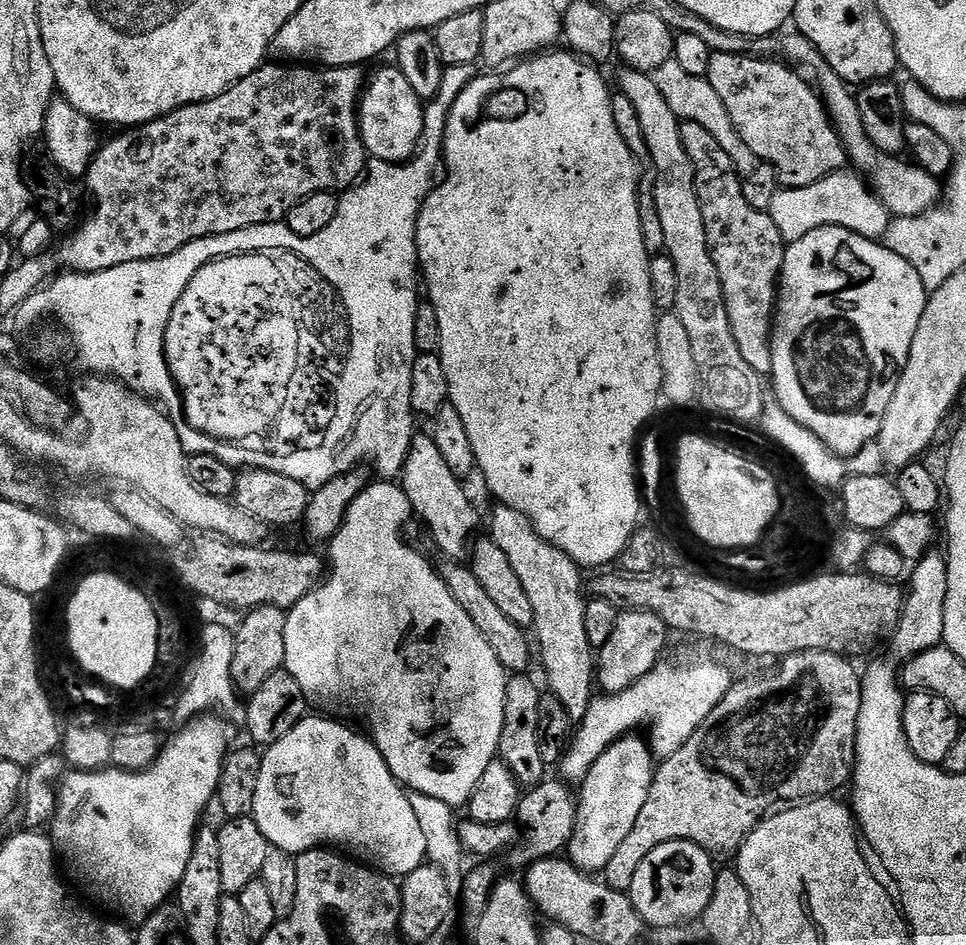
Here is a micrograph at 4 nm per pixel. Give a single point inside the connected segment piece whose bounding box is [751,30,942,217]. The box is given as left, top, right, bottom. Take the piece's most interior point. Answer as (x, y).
(905, 189)

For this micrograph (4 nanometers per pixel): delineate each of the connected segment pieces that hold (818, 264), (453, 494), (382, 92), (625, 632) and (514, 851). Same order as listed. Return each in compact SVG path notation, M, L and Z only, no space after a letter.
M826 226L825 228L819 228L818 230L810 230L810 234L806 234L802 238L791 241L784 250L784 267L780 270L778 299L772 326L772 370L770 373L770 381L772 380L772 388L776 391L773 392L774 399L780 403L782 410L786 410L786 414L790 414L790 418L794 418L794 422L806 426L806 430L810 430L810 434L822 438L822 442L826 442L826 446L831 452L837 452L839 456L853 456L854 453L860 452L865 445L873 443L880 435L880 431L882 430L882 418L886 418L886 406L890 406L890 398L894 398L894 390L898 386L900 371L904 369L904 363L908 361L910 346L914 342L914 330L918 330L918 322L922 322L922 314L928 305L929 295L928 291L922 286L922 278L918 278L918 273L914 271L914 266L910 266L910 262L906 262L906 258L898 258L898 254L894 254L894 250L887 248L883 242L868 240L864 236L859 236L856 232L851 232L845 228L839 228L838 226Z
M413 435L398 483L404 489L406 498L410 498L413 513L428 527L433 542L440 547L444 558L452 562L463 561L469 555L470 545L477 535L476 523L479 522L480 516L476 513L467 490L460 485L463 484L461 477L455 476L450 466L446 466L438 446L434 446L431 435Z
M380 68L376 77L373 80L371 77L370 83L363 89L358 119L365 153L373 160L402 164L411 161L420 144L420 135L424 129L424 104L418 94L414 94L410 82L406 82L406 74L402 74L399 68Z
M620 612L618 622L614 626L614 634L610 634L610 642L598 650L598 684L605 693L611 694L626 690L634 682L652 671L662 659L664 647L668 644L670 629L664 625L662 618L652 612Z
M545 778L541 784L536 784L521 795L514 820L522 829L522 846L513 847L507 853L506 858L510 863L527 866L545 856L560 856L567 849L576 825L578 796L573 789L572 792L568 789L571 787L563 779L555 779Z

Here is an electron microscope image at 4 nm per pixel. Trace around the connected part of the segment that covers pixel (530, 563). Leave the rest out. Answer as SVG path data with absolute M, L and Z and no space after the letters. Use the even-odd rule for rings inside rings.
M496 504L493 509L492 521L488 524L489 530L492 531L489 532L490 539L502 549L502 554L506 554L510 566L514 566L514 574L518 574L522 587L526 589L526 594L530 597L530 607L534 609L534 622L532 623L534 644L538 649L538 664L540 660L545 674L548 675L547 691L555 695L565 707L570 721L578 722L586 714L586 710L594 698L594 691L592 692L592 684L594 688L594 649L592 643L586 638L584 618L586 592L582 587L582 580L580 584L582 569L565 552L558 550L558 546L543 540L534 530L532 523L522 514L518 514L518 510L505 504Z

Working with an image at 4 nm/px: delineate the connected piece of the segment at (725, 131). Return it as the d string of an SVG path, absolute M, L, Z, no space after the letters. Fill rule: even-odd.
M671 59L662 62L662 66L658 66L654 79L659 93L662 94L662 98L666 98L667 105L670 106L670 110L674 110L676 117L682 122L689 120L710 130L710 134L714 134L714 138L718 138L718 146L722 146L722 150L726 150L730 162L734 162L736 171L740 173L741 177L749 176L756 169L758 161L754 150L750 150L750 146L746 146L746 142L742 142L738 130L734 130L734 126L730 122L730 114L726 114L726 106L722 106L722 98L718 98L718 93L714 91L714 86L710 86L707 78L686 74L686 70L682 70L682 66L678 66L678 62Z

